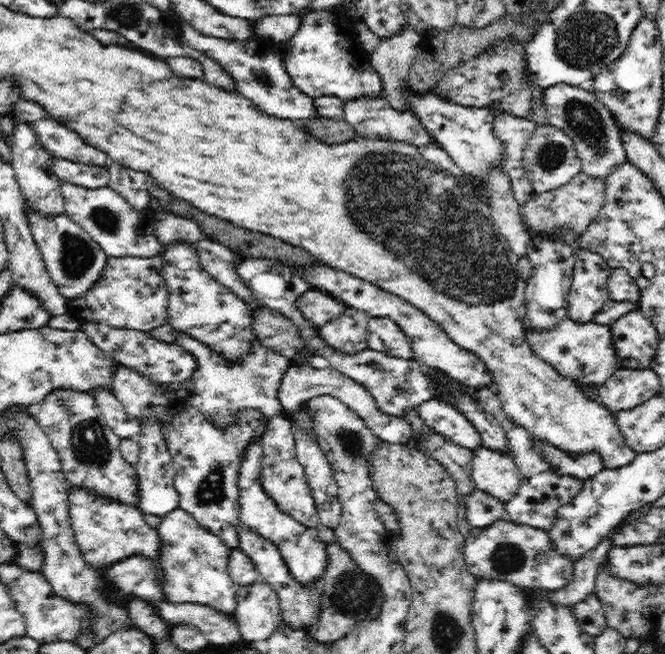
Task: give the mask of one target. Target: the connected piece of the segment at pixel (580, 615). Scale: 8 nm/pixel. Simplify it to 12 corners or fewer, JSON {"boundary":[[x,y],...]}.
{"boundary":[[595,593],[572,605],[580,628],[597,637],[608,627]]}

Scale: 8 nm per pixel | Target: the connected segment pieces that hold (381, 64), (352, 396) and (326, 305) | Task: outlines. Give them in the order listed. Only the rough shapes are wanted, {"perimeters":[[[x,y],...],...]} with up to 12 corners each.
{"perimeters":[[[406,24],[380,39],[369,64],[394,110],[424,36]],[[294,364],[282,415],[313,396],[338,398],[384,442],[414,440],[404,417],[384,414],[364,386],[331,367]],[[314,288],[297,309],[314,327],[338,318],[347,305]]]}

